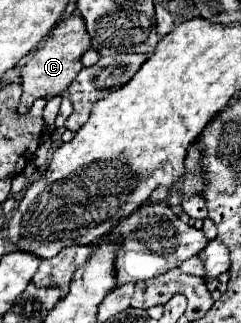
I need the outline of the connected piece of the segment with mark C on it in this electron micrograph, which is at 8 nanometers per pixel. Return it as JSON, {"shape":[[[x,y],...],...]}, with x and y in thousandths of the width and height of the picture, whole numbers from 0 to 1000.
{"shape":[[[282,50],[257,62],[224,99],[183,124],[166,149],[141,155],[133,180],[91,211],[91,328],[116,334],[149,303],[216,303],[274,285],[290,254],[315,241],[324,217],[340,217],[340,167],[373,149],[373,111],[332,50]]]}

